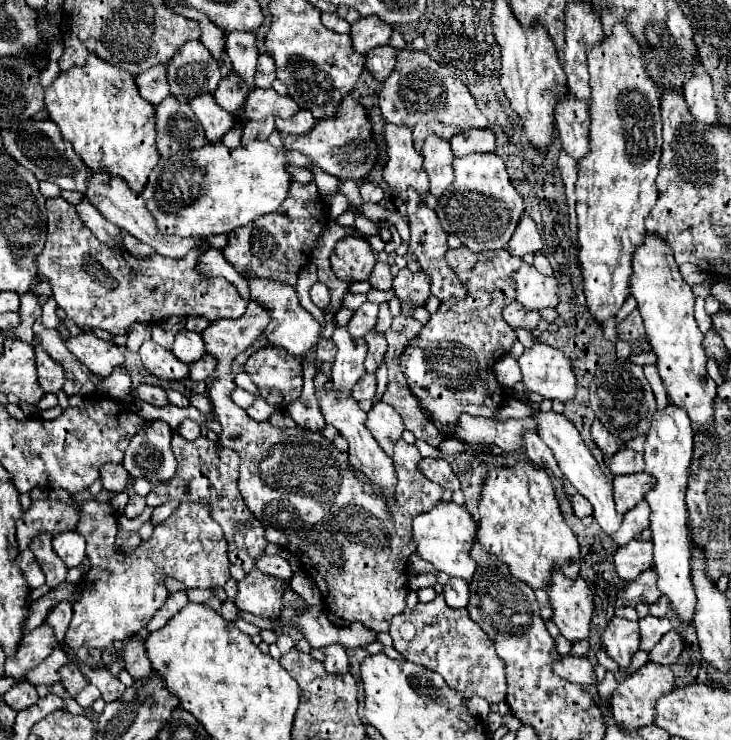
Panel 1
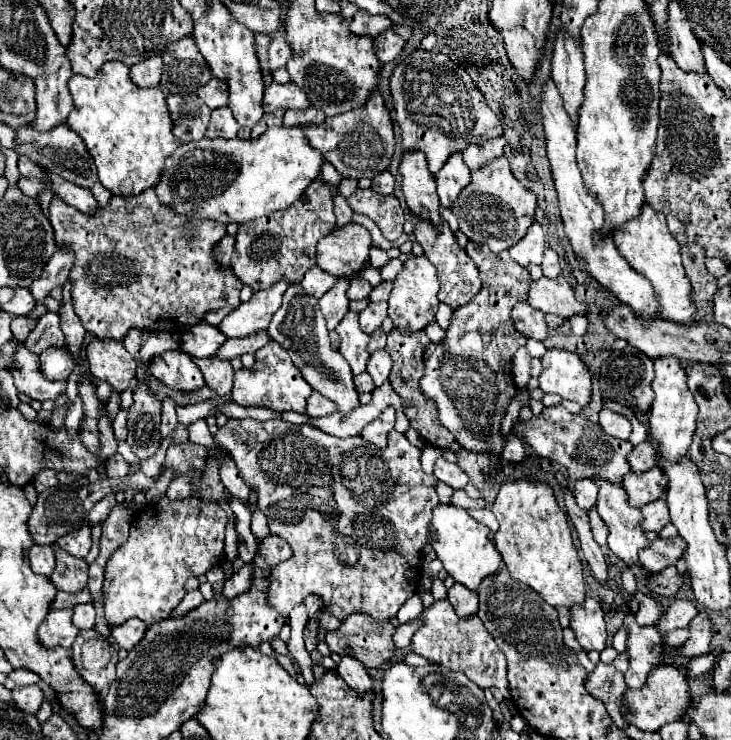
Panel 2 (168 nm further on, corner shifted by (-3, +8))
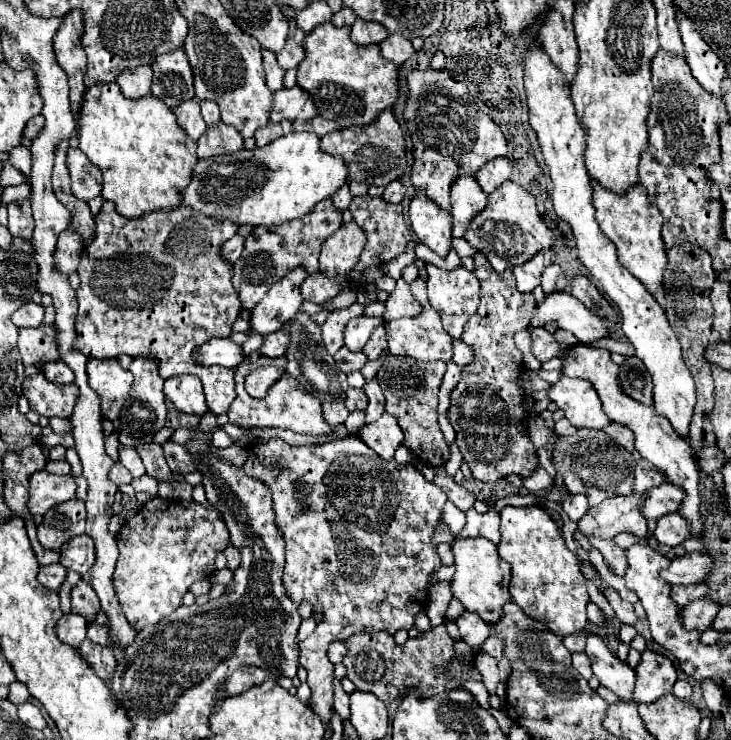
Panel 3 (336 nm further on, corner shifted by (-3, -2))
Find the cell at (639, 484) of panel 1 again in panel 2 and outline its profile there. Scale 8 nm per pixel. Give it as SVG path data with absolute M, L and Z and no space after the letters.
M655 466L649 472L641 472L641 474L629 472L623 478L623 488L629 496L629 504L641 508L663 496L663 492L667 490L667 480L661 468Z

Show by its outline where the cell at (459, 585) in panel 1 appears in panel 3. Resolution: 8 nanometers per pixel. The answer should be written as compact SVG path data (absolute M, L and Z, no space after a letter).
M465 610L455 622L457 622L457 626L459 626L461 638L463 638L469 646L473 646L473 648L481 646L481 642L485 642L485 638L489 636L489 628L485 626L485 622L481 620L479 614L473 614L473 612Z

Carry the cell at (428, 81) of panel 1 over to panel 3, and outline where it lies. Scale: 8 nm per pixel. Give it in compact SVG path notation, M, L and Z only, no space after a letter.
M445 68L443 70L411 70L407 74L407 104L403 118L407 120L407 128L413 142L413 168L411 168L411 182L415 188L423 188L427 196L437 202L441 208L449 210L449 188L457 176L475 176L475 172L487 162L497 156L507 154L507 138L501 128L493 122L491 116L479 110L475 100L471 98L469 88L465 82L455 80Z

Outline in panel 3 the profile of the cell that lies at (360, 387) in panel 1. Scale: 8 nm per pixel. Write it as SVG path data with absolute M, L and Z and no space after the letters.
M349 388L347 398L345 398L345 406L349 408L349 412L365 410L367 408L367 396L365 396L363 388Z

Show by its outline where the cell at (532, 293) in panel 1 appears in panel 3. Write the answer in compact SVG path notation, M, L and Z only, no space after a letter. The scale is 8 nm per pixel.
M569 292L547 294L545 300L537 304L531 326L545 326L547 322L555 322L557 328L575 334L581 344L609 336L607 320L587 310Z

